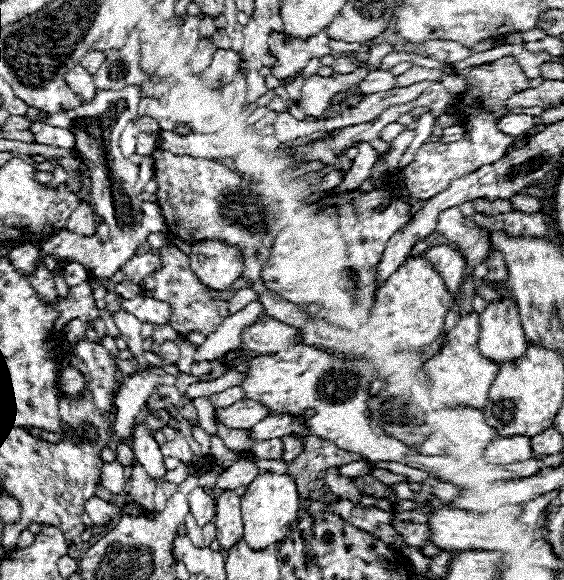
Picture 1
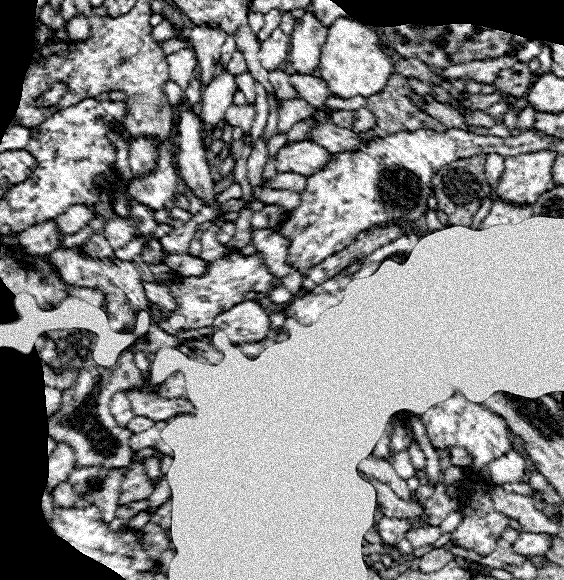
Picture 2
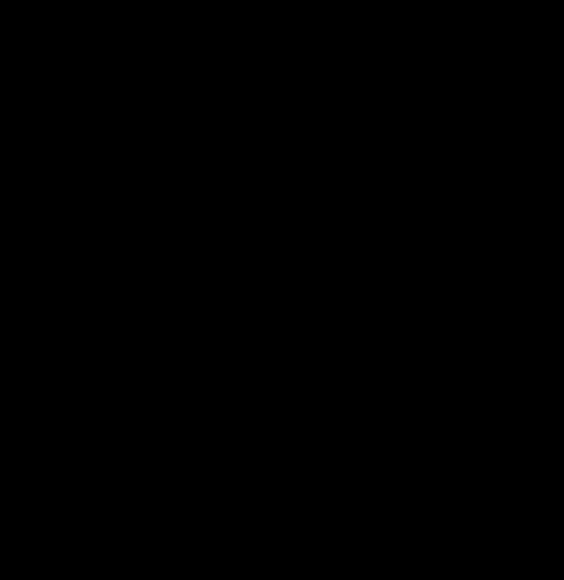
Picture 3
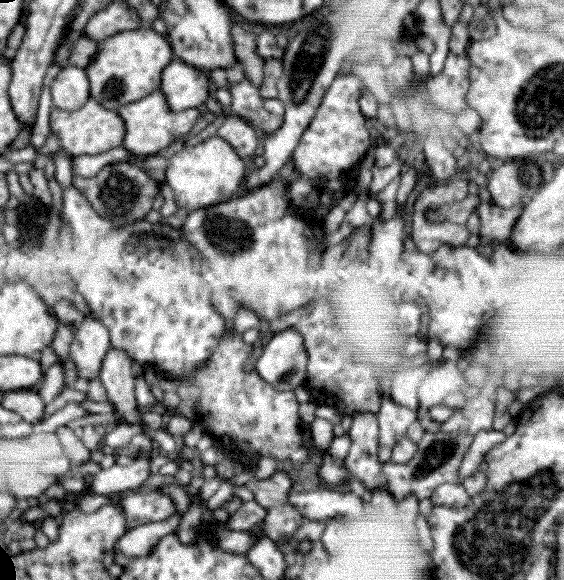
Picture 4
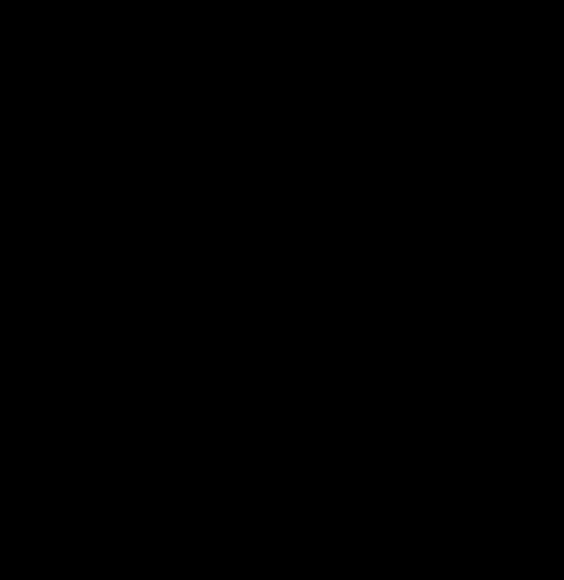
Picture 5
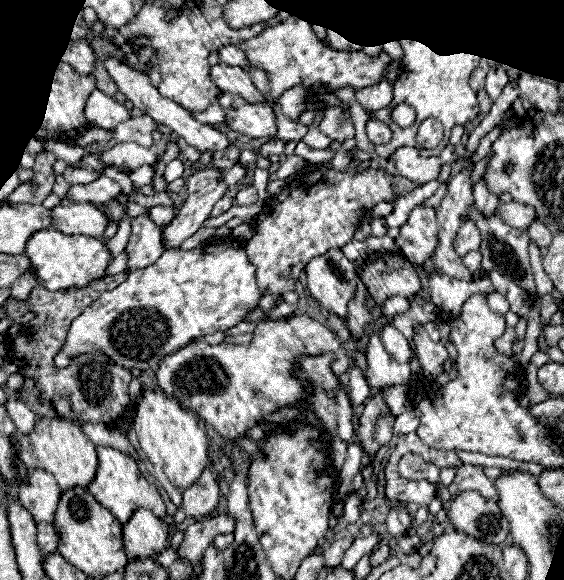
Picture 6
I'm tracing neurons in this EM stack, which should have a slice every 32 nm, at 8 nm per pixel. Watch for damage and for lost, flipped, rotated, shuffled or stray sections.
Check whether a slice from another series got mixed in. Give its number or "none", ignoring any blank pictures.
none

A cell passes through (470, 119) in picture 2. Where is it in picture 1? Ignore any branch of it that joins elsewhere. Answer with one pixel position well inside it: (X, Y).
(386, 477)

